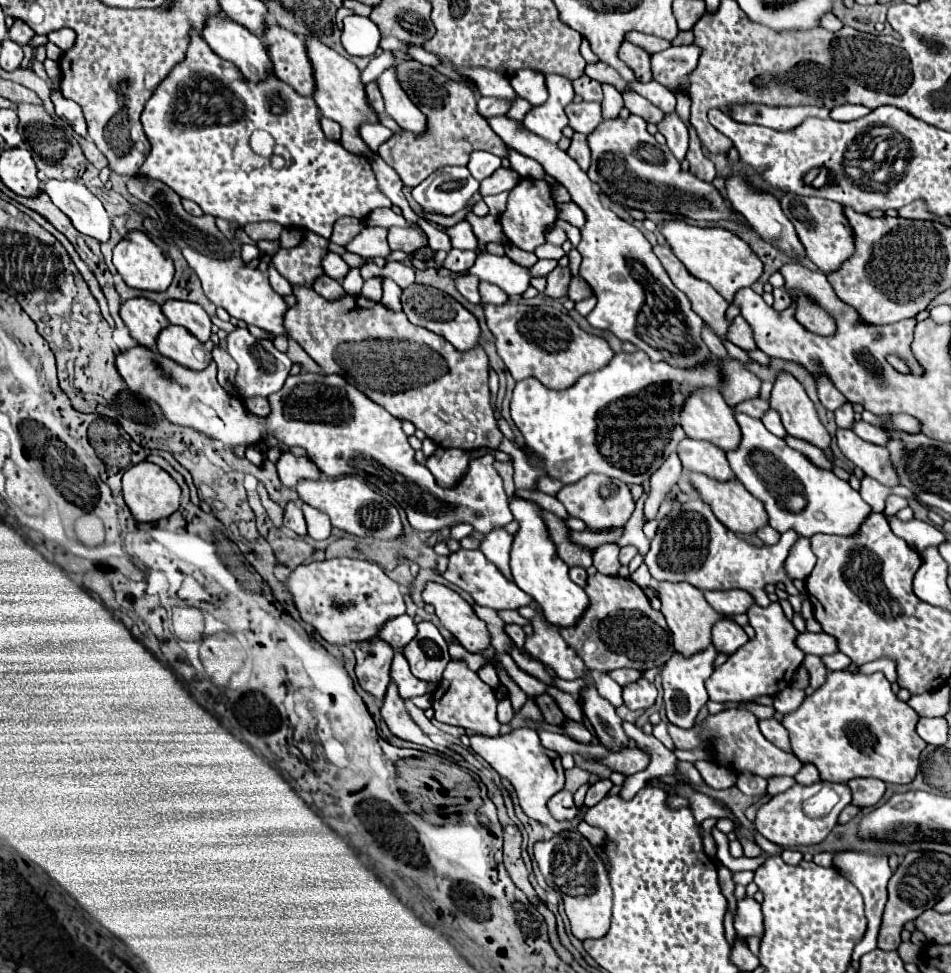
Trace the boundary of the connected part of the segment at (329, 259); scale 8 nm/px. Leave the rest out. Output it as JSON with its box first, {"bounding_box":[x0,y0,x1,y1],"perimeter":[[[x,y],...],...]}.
{"bounding_box":[323,253,349,279],"perimeter":[[[327,253],[327,257],[323,259],[323,271],[325,271],[325,275],[329,275],[331,279],[333,279],[333,277],[345,277],[347,271],[349,271],[349,265],[343,261],[341,255],[337,255],[337,253]]]}

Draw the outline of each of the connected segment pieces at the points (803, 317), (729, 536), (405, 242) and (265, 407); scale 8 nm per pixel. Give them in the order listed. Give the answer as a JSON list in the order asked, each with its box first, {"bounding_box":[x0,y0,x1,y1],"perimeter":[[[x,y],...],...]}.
[{"bounding_box":[797,295,835,335],"perimeter":[[[799,295],[799,309],[797,309],[797,321],[801,325],[805,325],[809,331],[817,333],[817,335],[831,335],[835,331],[835,323],[833,319],[817,309],[805,295]]]},{"bounding_box":[645,499,801,607],"perimeter":[[[693,499],[675,507],[665,519],[659,521],[651,549],[645,555],[645,565],[649,567],[653,579],[657,581],[687,581],[697,589],[745,589],[755,597],[755,603],[767,607],[771,601],[765,593],[767,583],[785,583],[791,589],[791,595],[799,595],[795,585],[783,571],[783,561],[789,555],[789,549],[801,535],[793,529],[781,534],[779,543],[773,547],[753,547],[729,531],[711,511],[711,507]]]},{"bounding_box":[387,227,427,253],"perimeter":[[[391,227],[387,241],[389,241],[389,247],[391,247],[393,251],[405,251],[405,253],[411,253],[411,251],[427,245],[427,237],[421,235],[421,233],[419,233],[417,229],[413,229],[413,227],[407,227],[407,229]]]},{"bounding_box":[244,397,271,417],"perimeter":[[[265,397],[245,398],[244,399],[245,407],[246,403],[247,403],[247,409],[249,409],[249,411],[261,417],[269,415],[271,411],[268,399]]]}]

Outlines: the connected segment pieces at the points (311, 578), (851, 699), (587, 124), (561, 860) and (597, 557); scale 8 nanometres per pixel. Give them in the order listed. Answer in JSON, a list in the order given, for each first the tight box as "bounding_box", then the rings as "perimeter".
[{"bounding_box":[283,557,405,645],"perimeter":[[[335,557],[303,563],[289,573],[283,585],[291,593],[301,619],[325,641],[335,645],[343,645],[347,641],[369,641],[379,633],[387,619],[405,613],[401,585],[389,579],[387,573],[371,561]]]},{"bounding_box":[781,671,927,783],"perimeter":[[[833,671],[827,675],[825,685],[815,689],[811,697],[805,697],[799,709],[785,715],[781,723],[789,731],[793,753],[803,763],[811,761],[819,769],[823,781],[847,783],[855,777],[875,777],[885,783],[911,783],[919,769],[919,755],[927,745],[915,731],[917,721],[919,715],[891,691],[891,683],[883,673],[861,675]]]},{"bounding_box":[567,101,603,135],"perimeter":[[[581,101],[581,103],[571,103],[567,105],[567,117],[569,117],[569,125],[583,135],[589,135],[601,121],[603,121],[603,113],[601,113],[601,103],[589,103],[589,101]]]},{"bounding_box":[533,831,611,939],"perimeter":[[[563,831],[551,839],[535,841],[533,845],[535,861],[547,881],[555,891],[563,895],[565,913],[571,923],[571,931],[577,939],[599,939],[607,933],[611,921],[611,885],[607,881],[607,869],[597,855],[595,847],[577,831]]]},{"bounding_box":[593,543,621,575],"perimeter":[[[603,543],[593,553],[593,565],[603,575],[617,575],[617,569],[621,567],[617,555],[619,555],[619,547],[615,543]]]}]

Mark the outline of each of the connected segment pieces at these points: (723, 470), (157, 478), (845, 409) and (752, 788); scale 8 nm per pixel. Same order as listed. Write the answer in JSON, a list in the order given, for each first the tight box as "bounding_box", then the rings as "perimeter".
[{"bounding_box":[677,437,735,481],"perimeter":[[[685,437],[679,443],[677,453],[679,453],[683,467],[689,471],[703,473],[703,475],[717,479],[717,481],[733,481],[735,479],[735,473],[729,467],[725,451],[711,445],[711,443]]]},{"bounding_box":[123,461,181,521],"perimeter":[[[141,461],[137,465],[133,465],[131,469],[127,469],[123,473],[123,497],[127,507],[131,509],[135,521],[159,521],[163,517],[169,517],[171,513],[175,513],[179,509],[179,501],[181,501],[181,487],[177,485],[177,481],[159,465],[149,463],[149,461]]]},{"bounding_box":[835,401,853,429],"perimeter":[[[845,401],[837,411],[835,411],[835,419],[837,419],[837,425],[843,427],[843,429],[851,429],[853,425],[853,405],[849,401]]]},{"bounding_box":[737,773,767,797],"perimeter":[[[743,773],[743,777],[737,777],[737,787],[745,793],[745,795],[751,795],[751,797],[761,797],[767,793],[767,779],[761,779],[761,777],[755,777],[751,773]]]}]

